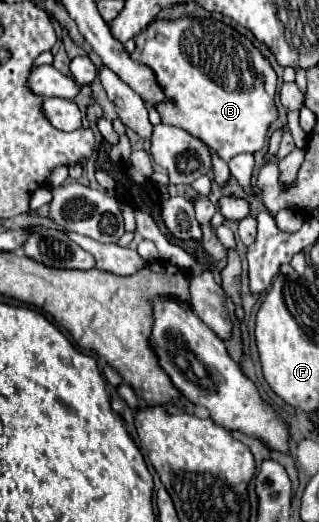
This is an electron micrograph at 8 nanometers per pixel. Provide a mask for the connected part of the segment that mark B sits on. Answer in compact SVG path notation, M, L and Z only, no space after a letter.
M186 17L176 21L156 21L136 37L136 51L132 53L132 59L152 67L164 93L174 99L174 103L162 103L156 107L162 115L162 123L186 129L190 135L216 149L224 161L230 161L238 153L256 153L264 149L268 129L278 119L274 105L276 73L246 35L216 19Z

